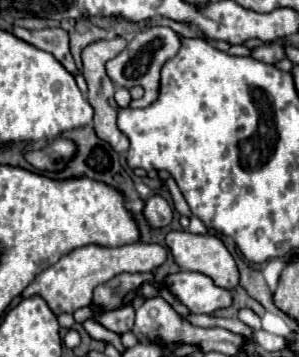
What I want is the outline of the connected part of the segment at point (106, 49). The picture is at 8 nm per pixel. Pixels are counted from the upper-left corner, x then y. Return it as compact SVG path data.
M115 36L111 40L97 40L93 44L89 44L85 50L83 50L83 76L87 80L87 86L89 86L89 92L87 92L87 100L89 104L93 106L95 110L95 116L93 116L93 126L95 126L95 132L101 140L109 142L113 146L113 150L117 150L119 154L125 154L129 144L127 144L127 136L123 136L123 132L119 132L119 126L117 126L117 114L119 114L119 106L113 98L115 94L115 84L111 84L111 78L107 76L107 70L105 70L105 64L107 60L115 58L123 48L127 46L127 40L123 36Z

